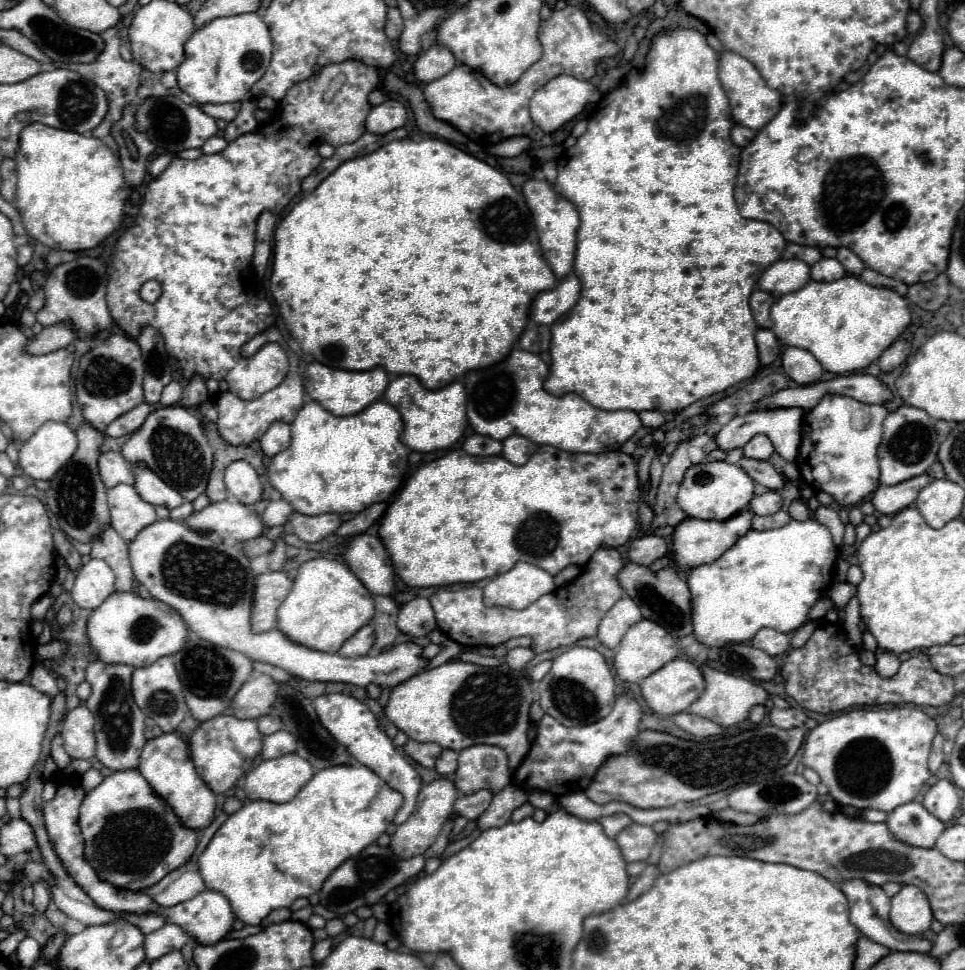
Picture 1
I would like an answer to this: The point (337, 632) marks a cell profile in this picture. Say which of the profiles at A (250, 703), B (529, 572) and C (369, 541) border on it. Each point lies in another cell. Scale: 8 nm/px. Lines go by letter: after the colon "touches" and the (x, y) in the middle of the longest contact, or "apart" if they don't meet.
A: apart
B: apart
C: touches (358, 578)

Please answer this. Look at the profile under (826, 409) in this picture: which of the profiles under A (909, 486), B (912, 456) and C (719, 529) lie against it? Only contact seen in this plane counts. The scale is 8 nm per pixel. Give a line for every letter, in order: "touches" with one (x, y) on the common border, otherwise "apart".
A: touches (873, 491)
B: touches (877, 449)
C: apart

